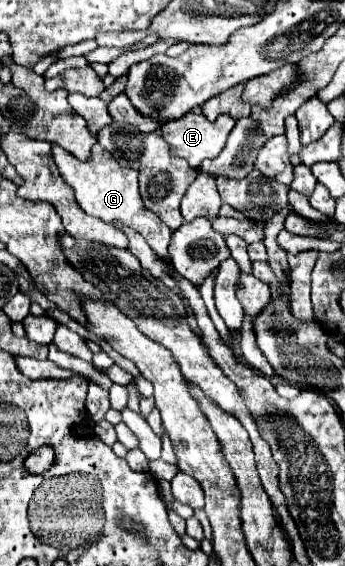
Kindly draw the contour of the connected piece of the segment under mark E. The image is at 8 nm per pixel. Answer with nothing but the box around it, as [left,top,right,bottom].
[161,111,235,169]

